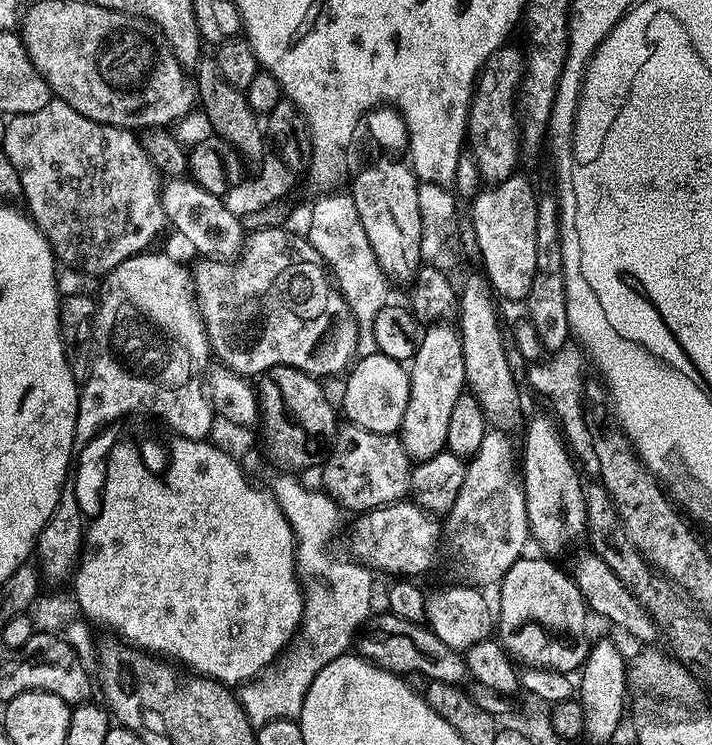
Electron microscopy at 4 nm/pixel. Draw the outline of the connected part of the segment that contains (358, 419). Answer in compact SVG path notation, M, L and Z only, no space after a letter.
M377 352L361 357L356 363L358 364L356 366L355 364L353 365L353 368L349 371L349 374L351 374L346 380L344 408L342 404L343 413L345 410L348 416L346 418L351 423L360 425L372 433L378 433L380 435L393 435L397 433L409 401L409 371L407 367L401 361L394 360L389 356Z

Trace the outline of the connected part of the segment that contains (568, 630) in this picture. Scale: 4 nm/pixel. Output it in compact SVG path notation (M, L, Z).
M521 558L506 570L500 581L501 612L498 625L500 645L507 650L517 665L524 668L545 668L555 672L575 673L588 658L590 641L586 634L586 618L589 607L584 603L580 587L571 575L567 576L560 568L555 568L548 560L528 560Z

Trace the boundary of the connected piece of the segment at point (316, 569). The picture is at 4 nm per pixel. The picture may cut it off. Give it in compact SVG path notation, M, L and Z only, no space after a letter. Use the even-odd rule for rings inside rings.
M279 470L269 471L267 491L271 492L273 498L278 502L282 514L290 522L292 536L296 539L296 574L300 581L300 590L304 593L304 613L300 619L300 627L296 629L287 648L267 665L251 681L252 689L248 692L246 707L248 717L253 726L259 726L271 720L296 720L300 715L304 699L308 693L308 687L322 670L330 662L345 655L353 647L354 641L364 623L373 615L372 609L372 576L373 569L359 563L348 560L335 560L327 552L328 543L332 540L332 534L340 522L342 509L327 492L307 488L299 475Z

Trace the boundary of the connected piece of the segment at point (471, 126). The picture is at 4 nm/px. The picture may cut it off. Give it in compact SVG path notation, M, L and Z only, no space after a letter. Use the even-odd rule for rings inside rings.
M504 45L490 54L477 79L475 89L472 94L472 105L468 107L468 126L466 129L466 140L472 144L472 156L476 159L476 168L484 175L485 185L495 186L506 182L517 171L516 156L518 157L518 114L516 107L516 97L520 83L520 73L522 71L522 56L516 49L509 45Z

